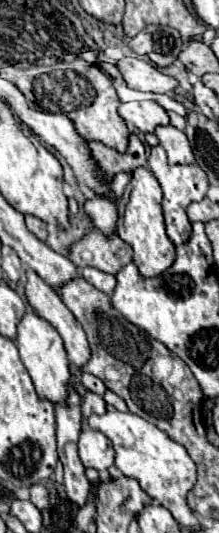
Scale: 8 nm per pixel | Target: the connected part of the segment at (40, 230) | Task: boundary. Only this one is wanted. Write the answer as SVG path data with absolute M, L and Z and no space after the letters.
M28 215L28 217L26 217L26 225L28 225L28 229L30 229L40 241L46 241L48 233L46 233L46 223L44 223L44 221L40 221L38 217Z

